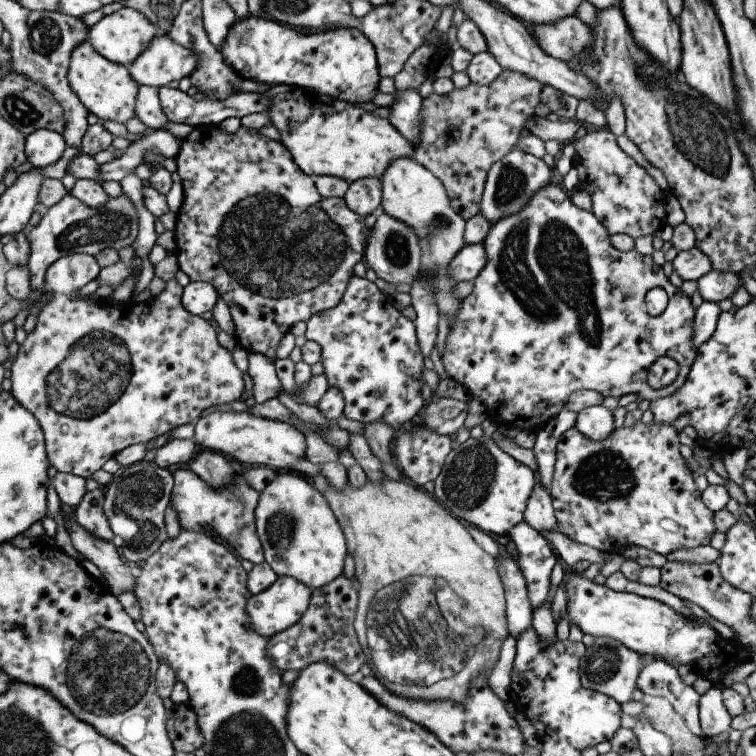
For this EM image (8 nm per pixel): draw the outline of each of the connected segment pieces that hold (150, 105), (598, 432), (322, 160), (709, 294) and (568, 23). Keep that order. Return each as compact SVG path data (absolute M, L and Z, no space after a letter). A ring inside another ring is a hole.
M139 85L134 114L148 130L164 130L168 120L161 107L158 87Z
M603 404L592 405L577 414L575 427L593 441L603 441L612 434L614 417Z
M313 89L276 95L266 113L280 131L280 142L290 151L300 170L311 177L332 175L349 183L368 177L380 179L396 159L413 156L413 144L388 119L371 116L346 101L321 95Z
M710 271L697 280L697 290L704 301L720 302L731 296L742 286L741 274L721 273L718 271Z
M574 15L529 27L540 48L561 61L569 61L591 43L589 26Z

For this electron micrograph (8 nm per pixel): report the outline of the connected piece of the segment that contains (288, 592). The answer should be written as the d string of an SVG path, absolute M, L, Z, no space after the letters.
M281 576L265 591L252 595L247 600L247 613L253 629L262 636L275 634L296 624L308 610L312 589L291 576Z

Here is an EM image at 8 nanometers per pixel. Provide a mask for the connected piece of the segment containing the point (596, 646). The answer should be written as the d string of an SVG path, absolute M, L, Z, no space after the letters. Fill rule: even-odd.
M594 637L591 646L585 648L579 662L579 677L585 689L615 698L620 704L632 698L637 688L637 680L643 669L642 655L630 650L619 640L610 637Z

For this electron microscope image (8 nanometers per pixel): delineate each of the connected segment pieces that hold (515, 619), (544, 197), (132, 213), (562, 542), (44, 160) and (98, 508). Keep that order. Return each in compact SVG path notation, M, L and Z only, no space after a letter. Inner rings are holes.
M502 548L497 562L506 597L507 627L516 640L531 626L532 608L527 584L518 563Z
M548 183L543 189L531 196L529 203L526 203L520 210L497 220L491 225L490 232L486 235L483 245L487 252L487 263L483 271L475 278L473 292L463 299L461 309L457 315L456 324L450 327L445 352L442 360L445 370L450 378L462 384L469 395L479 398L484 404L488 419L497 426L502 424L517 429L532 428L535 431L542 428L549 420L564 409L568 397L579 390L599 392L603 398L613 396L620 399L626 394L637 394L646 400L655 401L661 398L668 398L683 387L688 376L689 368L697 355L697 346L693 343L693 322L695 319L695 308L689 297L680 287L674 286L666 277L662 265L657 265L651 256L638 254L636 249L624 252L614 248L610 242L610 235L604 225L594 216L592 211L586 211L576 207L570 200L569 192L561 186ZM653 288L661 288L666 291L669 301L664 312L658 316L648 314L645 296ZM660 356L674 358L679 364L679 374L675 381L661 389L654 390L646 381L648 369Z
M67 193L60 202L51 206L36 227L28 226L25 234L31 246L29 263L30 286L36 292L44 292L45 274L48 267L59 258L74 253L86 253L95 257L105 248L122 250L133 246L139 229L137 206L133 200L122 193L108 200L99 209L84 204L78 197Z
M541 531L542 535L550 541L557 556L567 568L573 568L578 560L588 560L594 564L606 564L613 559L614 555L609 552L600 552L597 548L574 542L565 534L555 534L552 532Z
M38 129L25 138L27 159L41 169L58 162L67 147L62 132Z
M103 487L86 491L83 498L76 504L75 519L98 538L117 542L103 509L104 499Z

